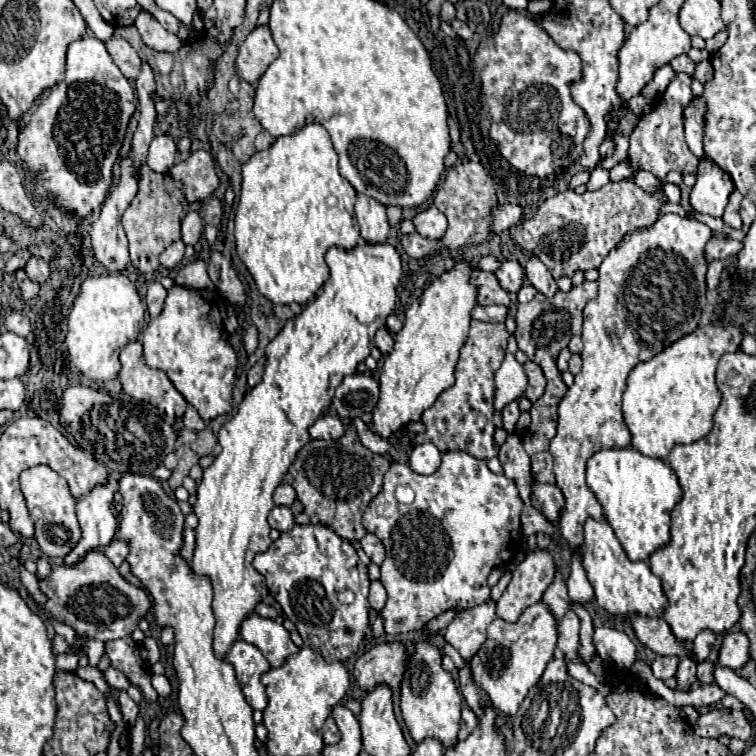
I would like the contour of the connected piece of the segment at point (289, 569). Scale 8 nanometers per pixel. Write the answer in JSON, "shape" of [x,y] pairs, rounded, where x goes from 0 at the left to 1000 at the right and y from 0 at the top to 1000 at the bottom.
{"shape":[[[389,693],[386,701],[373,704],[349,733],[336,738],[336,751],[352,765],[352,775],[370,799],[376,815],[389,823],[402,852],[429,868],[429,873],[460,873],[481,847],[487,831],[487,751],[474,743],[474,733],[460,714],[452,714],[439,698],[429,693]]]}

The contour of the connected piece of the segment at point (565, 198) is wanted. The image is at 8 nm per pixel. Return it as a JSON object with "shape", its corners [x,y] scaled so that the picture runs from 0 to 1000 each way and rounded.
{"shape":[[[839,238],[804,241],[794,251],[775,251],[772,257],[762,257],[759,251],[738,254],[722,262],[701,291],[690,291],[683,299],[680,320],[698,336],[714,341],[733,370],[743,365],[757,368],[762,357],[778,360],[791,354],[825,310],[862,299],[878,267],[881,257],[876,246],[865,254],[854,254],[841,246]]]}

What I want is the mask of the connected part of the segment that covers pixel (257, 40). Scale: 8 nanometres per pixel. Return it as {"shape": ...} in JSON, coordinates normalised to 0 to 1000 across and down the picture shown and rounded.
{"shape":[[[354,34],[336,37],[320,56],[312,77],[312,95],[328,111],[339,111],[352,90],[365,79],[368,63],[357,48]]]}

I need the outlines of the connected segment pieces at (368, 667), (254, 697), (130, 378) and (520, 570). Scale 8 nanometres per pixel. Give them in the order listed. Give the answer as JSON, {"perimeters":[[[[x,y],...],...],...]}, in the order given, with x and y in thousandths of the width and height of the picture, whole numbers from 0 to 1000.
{"perimeters":[[[[500,852],[484,860],[468,878],[471,907],[492,915],[500,907],[524,910],[532,902],[540,862],[532,852]]],[[[312,847],[304,854],[299,873],[312,886],[312,897],[317,902],[325,929],[336,939],[349,939],[354,934],[354,921],[352,921],[352,913],[344,902],[344,894],[357,886],[357,878],[349,870],[349,865],[336,852],[328,852],[323,847]]],[[[177,450],[177,452],[172,452],[172,455],[164,458],[164,463],[159,466],[159,479],[161,479],[161,489],[156,495],[156,501],[161,505],[161,513],[164,513],[164,519],[169,524],[175,524],[179,529],[193,529],[201,537],[212,540],[213,545],[220,545],[220,558],[225,561],[234,553],[241,553],[246,537],[249,537],[246,529],[230,513],[230,508],[225,505],[225,500],[220,497],[220,492],[196,487],[196,481],[190,479],[190,471],[188,471],[188,455],[183,450]]],[[[709,728],[698,733],[685,751],[677,757],[677,767],[656,796],[659,817],[669,823],[683,823],[693,804],[717,794],[717,786],[733,765],[733,741],[722,728]]]]}

